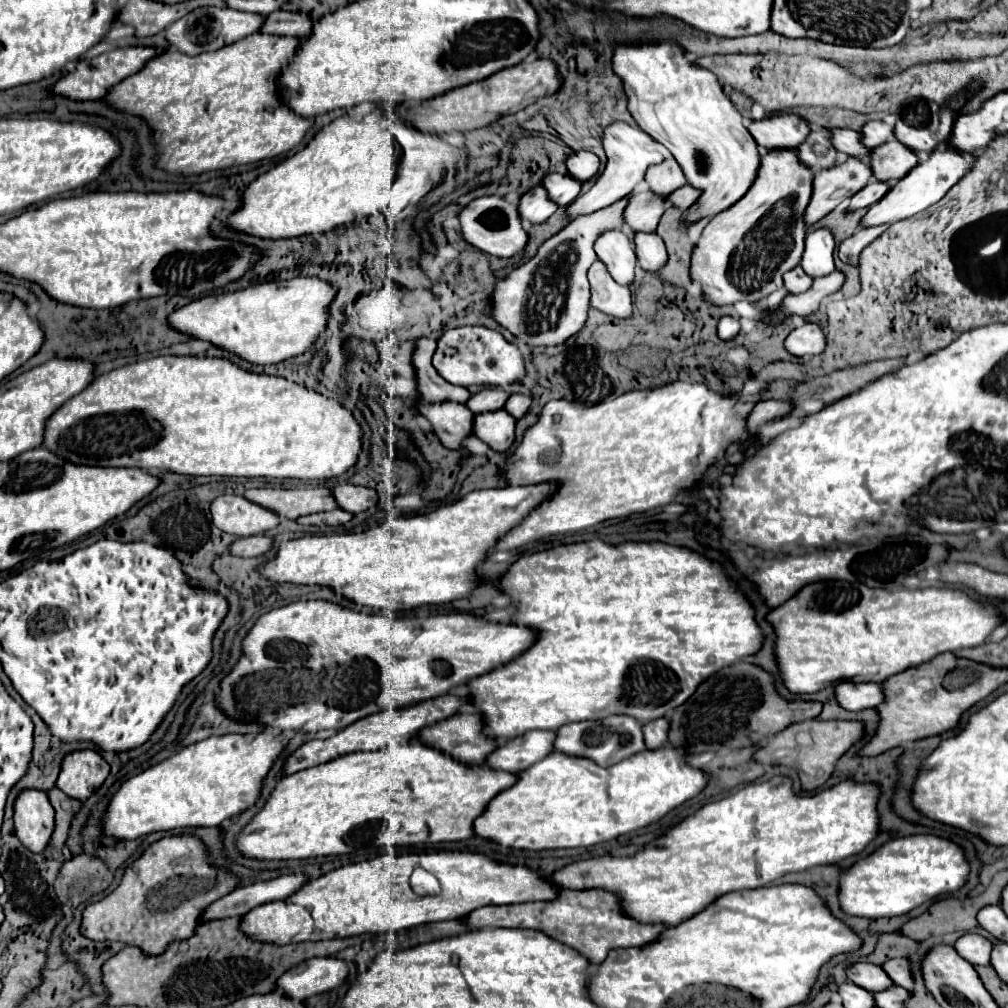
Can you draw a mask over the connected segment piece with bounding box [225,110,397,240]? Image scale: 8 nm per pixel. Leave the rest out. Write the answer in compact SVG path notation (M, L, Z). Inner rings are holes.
M375 110L367 116L363 116L361 120L351 120L351 118L337 118L333 120L331 124L323 126L315 136L313 140L301 148L297 154L289 156L287 160L275 164L271 170L267 170L265 174L259 174L243 192L243 198L241 198L241 206L237 210L233 210L231 214L225 216L225 224L227 228L231 228L233 232L243 232L243 234L249 234L249 236L257 236L257 238L269 238L269 240L283 240L283 238L297 238L297 236L305 236L305 234L319 234L319 232L329 232L337 226L343 226L343 212L345 212L345 224L353 220L353 214L357 210L357 220L361 218L361 208L365 206L365 216L367 216L367 208L371 202L377 202L377 208L385 208L387 206L387 200L389 200L389 190L391 190L391 146L393 150L397 150L397 142L395 138L391 136L389 132L389 126L391 126L391 120L387 118L387 114L383 110Z

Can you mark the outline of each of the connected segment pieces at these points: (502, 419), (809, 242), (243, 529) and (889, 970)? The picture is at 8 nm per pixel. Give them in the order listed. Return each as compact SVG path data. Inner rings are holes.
M503 408L473 416L473 434L497 452L505 452L515 438L515 418Z
M817 228L805 238L805 252L799 266L811 276L819 278L821 274L831 274L835 270L833 264L833 234L829 228Z
M217 496L211 502L213 524L237 538L263 534L279 524L277 514L241 498L241 496Z
M891 958L887 962L881 964L881 968L885 970L885 974L901 988L909 990L909 986L913 986L913 978L911 978L911 970L907 964L907 958Z

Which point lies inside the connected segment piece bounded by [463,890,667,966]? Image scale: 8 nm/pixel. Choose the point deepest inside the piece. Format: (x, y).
(590, 922)

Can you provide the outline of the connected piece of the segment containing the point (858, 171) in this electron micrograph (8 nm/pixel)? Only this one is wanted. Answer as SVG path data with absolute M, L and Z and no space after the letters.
M853 156L843 164L817 170L813 180L813 198L809 202L809 210L805 212L805 222L815 224L823 216L827 216L843 200L855 196L861 188L865 188L871 176L871 166Z

